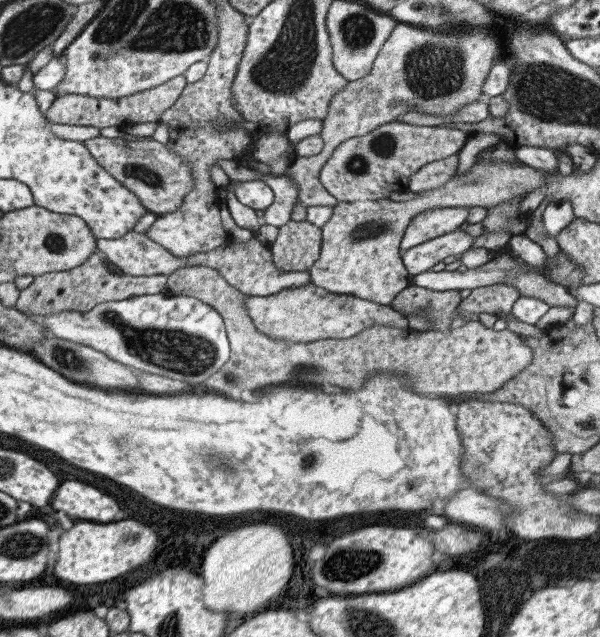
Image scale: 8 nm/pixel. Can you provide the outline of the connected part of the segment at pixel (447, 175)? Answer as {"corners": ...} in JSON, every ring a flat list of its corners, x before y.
{"corners":[[452,155,438,161,431,161,417,169,408,180,407,189,413,193,438,189,456,174,457,156]]}

